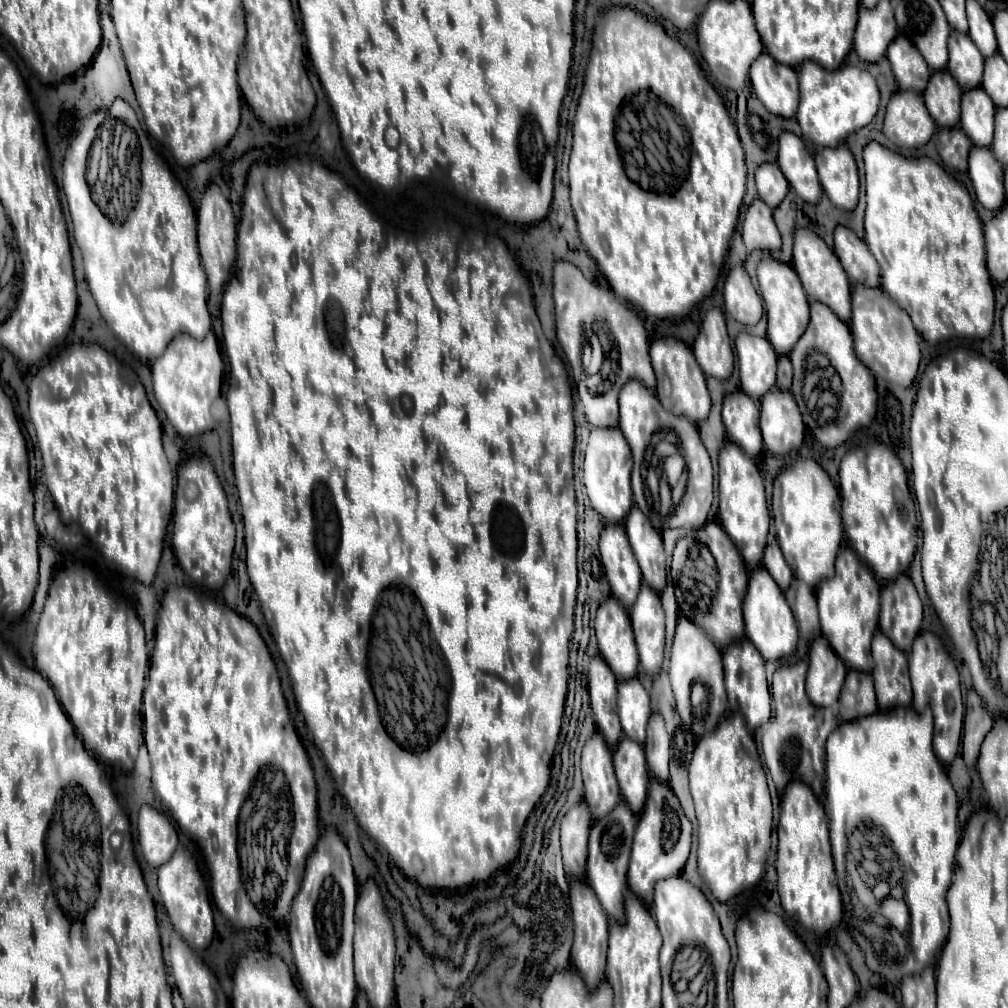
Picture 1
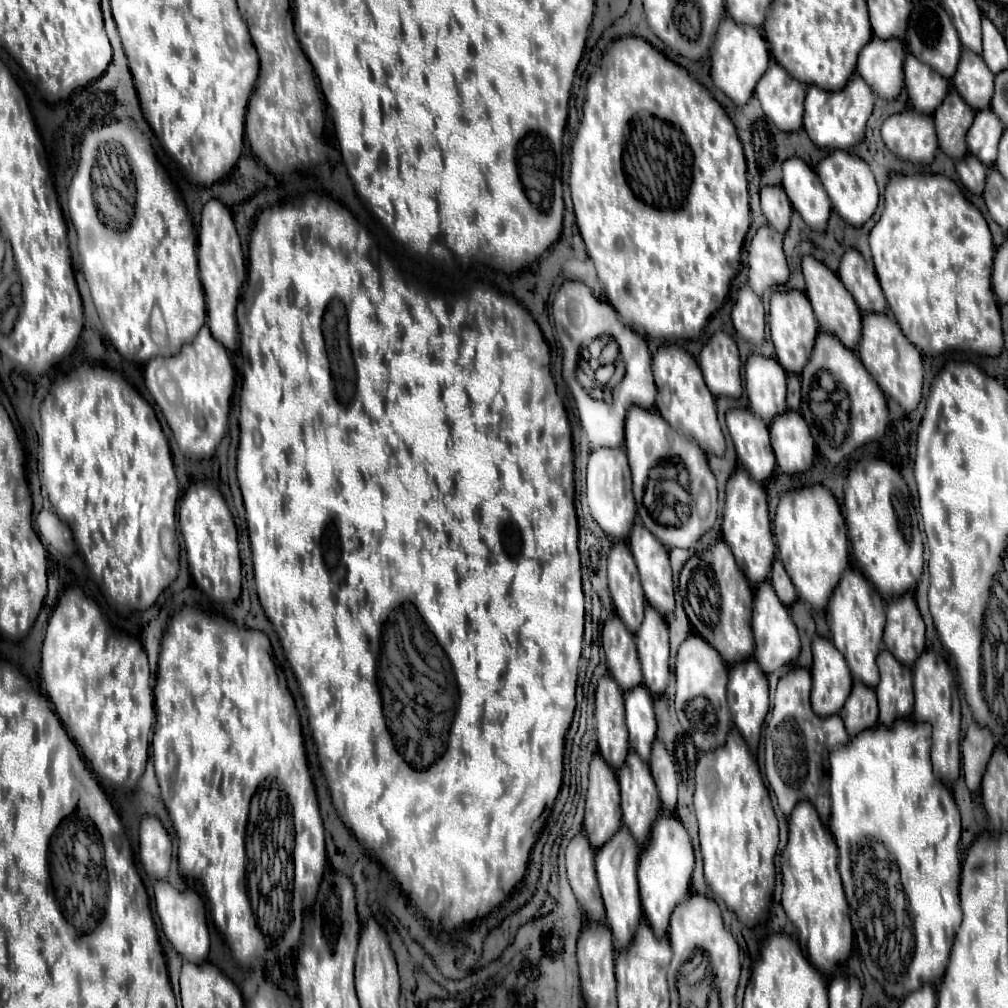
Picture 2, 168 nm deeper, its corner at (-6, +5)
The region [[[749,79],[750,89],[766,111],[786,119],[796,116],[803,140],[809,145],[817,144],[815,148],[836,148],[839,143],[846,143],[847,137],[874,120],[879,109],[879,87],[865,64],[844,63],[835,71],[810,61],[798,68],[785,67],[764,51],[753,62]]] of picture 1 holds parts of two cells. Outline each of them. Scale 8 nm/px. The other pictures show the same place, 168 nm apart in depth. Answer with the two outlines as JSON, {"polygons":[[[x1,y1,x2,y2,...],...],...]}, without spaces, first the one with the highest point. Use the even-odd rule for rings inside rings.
{"polygons":[[[764,51,753,62,749,79,750,89,770,115,796,116,800,102,797,68,780,65]],[[805,61,797,71,800,102,796,120,807,144,813,142,817,144,815,148,836,148,874,120,879,109,880,93,875,78,867,72,865,64,844,63,838,70,829,71,820,64]]]}

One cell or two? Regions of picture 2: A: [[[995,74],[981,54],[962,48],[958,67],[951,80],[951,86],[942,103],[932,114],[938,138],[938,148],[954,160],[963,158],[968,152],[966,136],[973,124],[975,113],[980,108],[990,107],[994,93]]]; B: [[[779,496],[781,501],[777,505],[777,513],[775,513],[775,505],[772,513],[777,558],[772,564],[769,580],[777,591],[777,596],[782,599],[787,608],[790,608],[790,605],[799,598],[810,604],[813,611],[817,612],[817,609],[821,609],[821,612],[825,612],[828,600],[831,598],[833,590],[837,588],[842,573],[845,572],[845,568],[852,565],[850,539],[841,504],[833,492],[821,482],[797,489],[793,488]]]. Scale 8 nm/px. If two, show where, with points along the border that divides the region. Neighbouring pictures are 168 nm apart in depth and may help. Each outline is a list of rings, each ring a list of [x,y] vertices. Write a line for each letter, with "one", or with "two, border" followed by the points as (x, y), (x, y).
A: two, border (951, 86), (963, 99), (976, 111)
B: two, border (778, 557), (794, 584), (798, 597)

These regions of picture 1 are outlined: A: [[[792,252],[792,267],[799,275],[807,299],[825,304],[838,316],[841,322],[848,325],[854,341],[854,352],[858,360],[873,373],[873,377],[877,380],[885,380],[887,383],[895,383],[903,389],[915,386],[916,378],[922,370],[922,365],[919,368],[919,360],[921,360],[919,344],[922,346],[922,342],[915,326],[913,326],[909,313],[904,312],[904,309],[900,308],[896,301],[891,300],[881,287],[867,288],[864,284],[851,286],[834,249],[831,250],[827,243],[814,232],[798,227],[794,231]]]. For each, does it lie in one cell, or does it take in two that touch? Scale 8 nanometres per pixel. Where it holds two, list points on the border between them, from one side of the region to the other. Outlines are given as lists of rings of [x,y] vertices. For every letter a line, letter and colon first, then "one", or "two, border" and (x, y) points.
A: two, border (851, 286), (851, 314), (847, 322), (848, 324)

